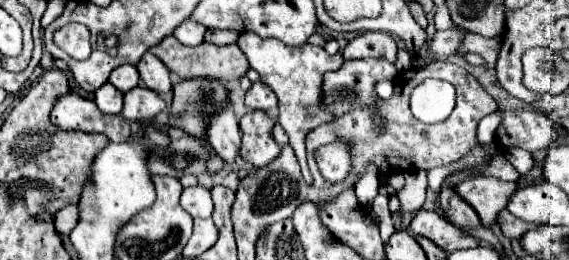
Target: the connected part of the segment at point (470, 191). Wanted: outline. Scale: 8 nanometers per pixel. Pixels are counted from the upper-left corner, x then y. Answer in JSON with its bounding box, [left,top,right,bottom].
[456,178,516,230]

